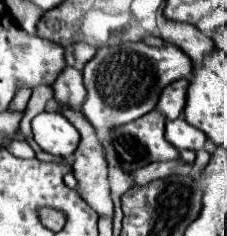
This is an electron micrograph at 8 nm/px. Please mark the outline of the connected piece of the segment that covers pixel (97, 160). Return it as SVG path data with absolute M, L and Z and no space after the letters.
M59 106L57 112L61 112L67 120L71 120L71 124L73 124L73 126L79 130L79 134L81 134L81 142L79 142L75 154L73 154L73 174L75 174L75 178L79 180L81 198L83 198L97 214L113 216L113 202L111 202L111 198L109 198L109 164L107 164L103 146L101 146L101 142L97 140L95 128L91 128L91 124L87 122L87 118L85 118L79 110Z

